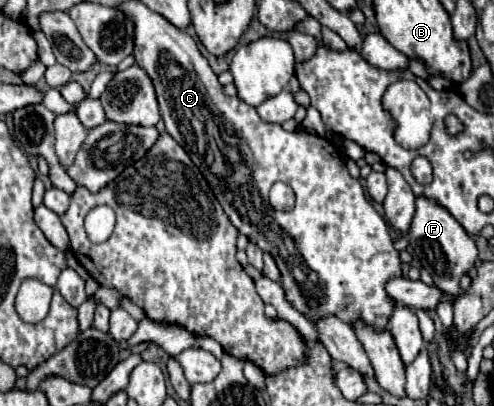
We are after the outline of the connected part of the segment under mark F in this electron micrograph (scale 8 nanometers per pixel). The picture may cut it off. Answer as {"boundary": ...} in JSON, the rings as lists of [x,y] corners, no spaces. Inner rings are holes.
{"boundary":[[[419,196],[415,200],[415,216],[409,228],[409,252],[419,258],[421,266],[433,276],[435,286],[449,296],[461,294],[459,278],[475,264],[477,246],[463,226],[449,214],[447,208],[437,204],[433,198]]]}

